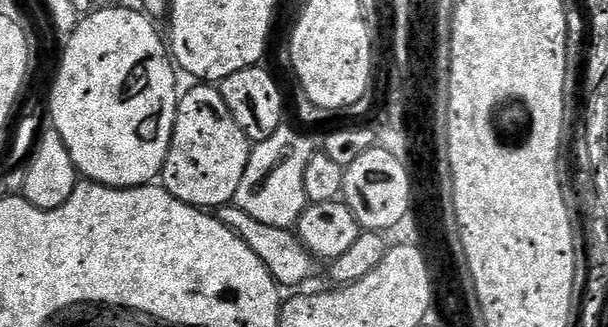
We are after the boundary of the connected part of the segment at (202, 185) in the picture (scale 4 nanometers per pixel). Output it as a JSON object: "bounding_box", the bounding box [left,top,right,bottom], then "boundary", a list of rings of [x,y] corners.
{"bounding_box":[162,84,252,212],"boundary":[[[192,84],[188,91],[180,94],[180,102],[176,106],[170,152],[166,156],[162,175],[163,189],[170,191],[178,200],[208,212],[227,206],[235,199],[242,176],[246,176],[246,164],[252,155],[252,147],[246,132],[238,128],[238,120],[230,116],[230,108],[226,108],[226,100],[222,100],[219,89],[212,84]]]}

